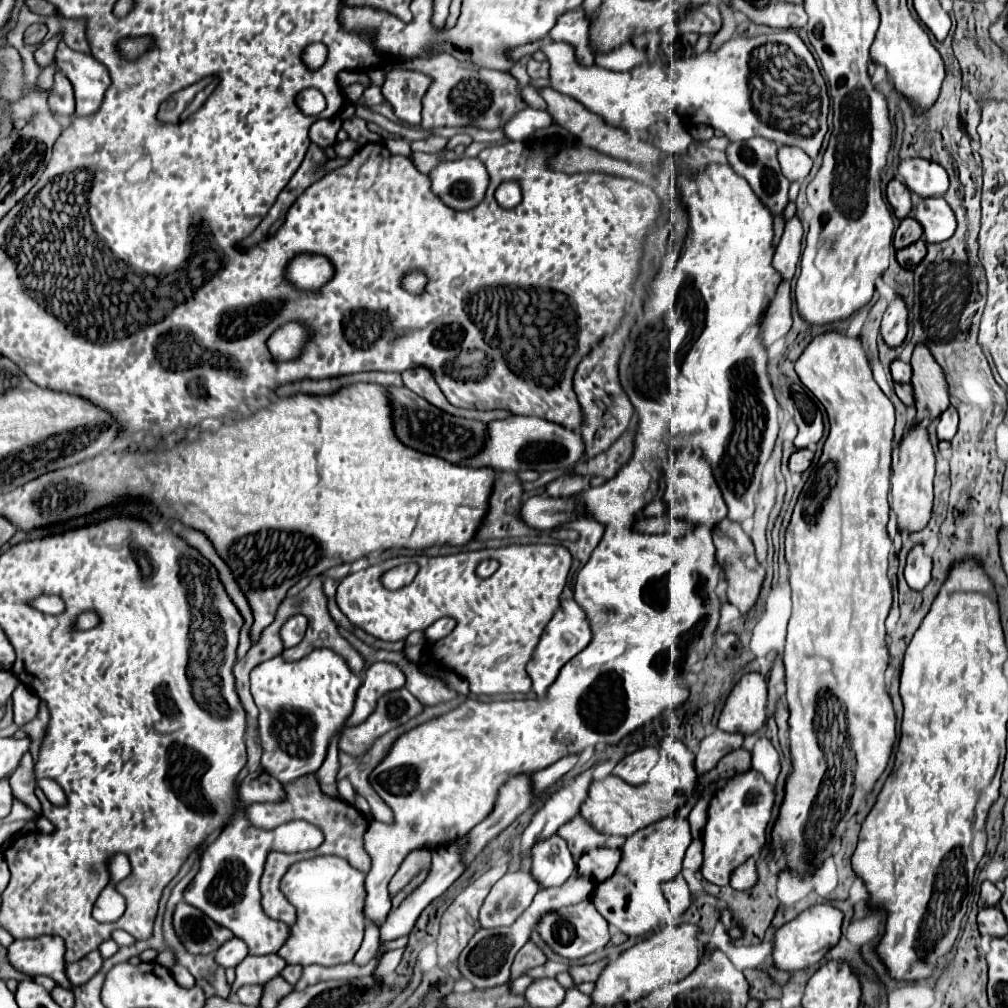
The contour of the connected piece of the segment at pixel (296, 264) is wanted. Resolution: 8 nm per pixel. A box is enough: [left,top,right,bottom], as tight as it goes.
[285,254,335,292]

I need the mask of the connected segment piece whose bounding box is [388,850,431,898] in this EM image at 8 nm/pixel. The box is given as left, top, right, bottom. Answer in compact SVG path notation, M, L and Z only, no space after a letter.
M411 850L389 883L388 890L391 898L401 892L417 874L421 872L429 874L429 870L431 870L431 852Z

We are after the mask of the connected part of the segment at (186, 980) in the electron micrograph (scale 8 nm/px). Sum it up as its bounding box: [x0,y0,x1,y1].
[171,964,195,988]

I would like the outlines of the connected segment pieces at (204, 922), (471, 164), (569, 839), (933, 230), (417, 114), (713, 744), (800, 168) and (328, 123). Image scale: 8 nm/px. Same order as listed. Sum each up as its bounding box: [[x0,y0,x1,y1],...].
[[173,902,233,954],[429,158,489,210],[557,816,607,860],[915,198,957,244],[383,72,431,124],[695,730,745,776],[779,146,813,182],[309,116,341,148]]

